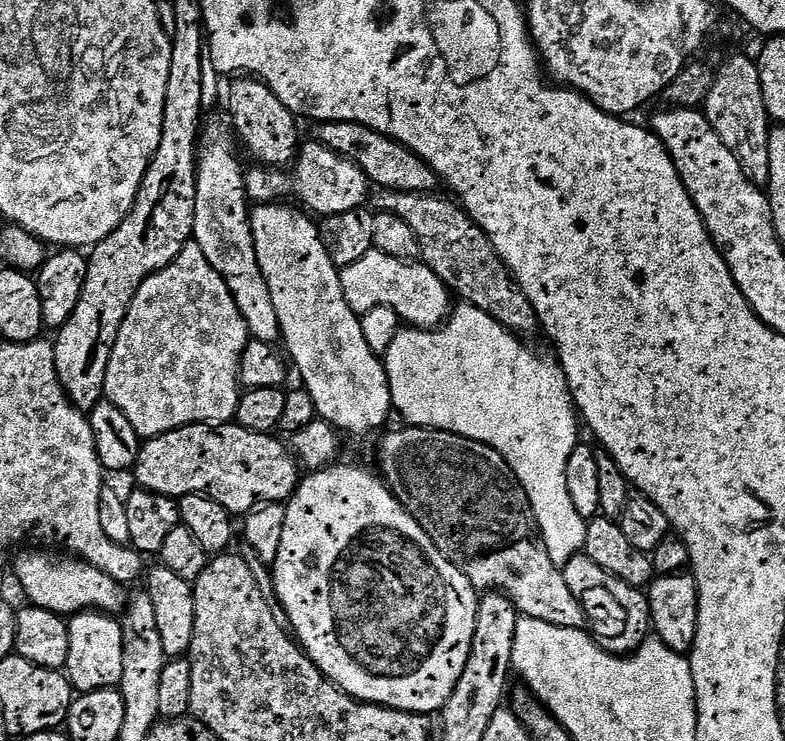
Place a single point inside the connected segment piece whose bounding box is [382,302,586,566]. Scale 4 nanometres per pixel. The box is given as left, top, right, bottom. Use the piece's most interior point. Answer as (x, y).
(471, 374)

